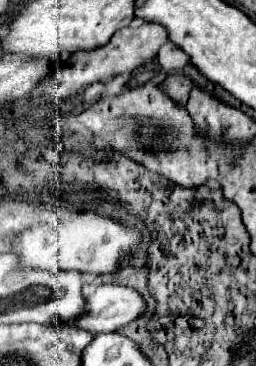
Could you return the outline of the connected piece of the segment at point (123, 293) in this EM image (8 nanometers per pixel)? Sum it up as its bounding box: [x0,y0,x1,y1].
[49,285,145,333]

